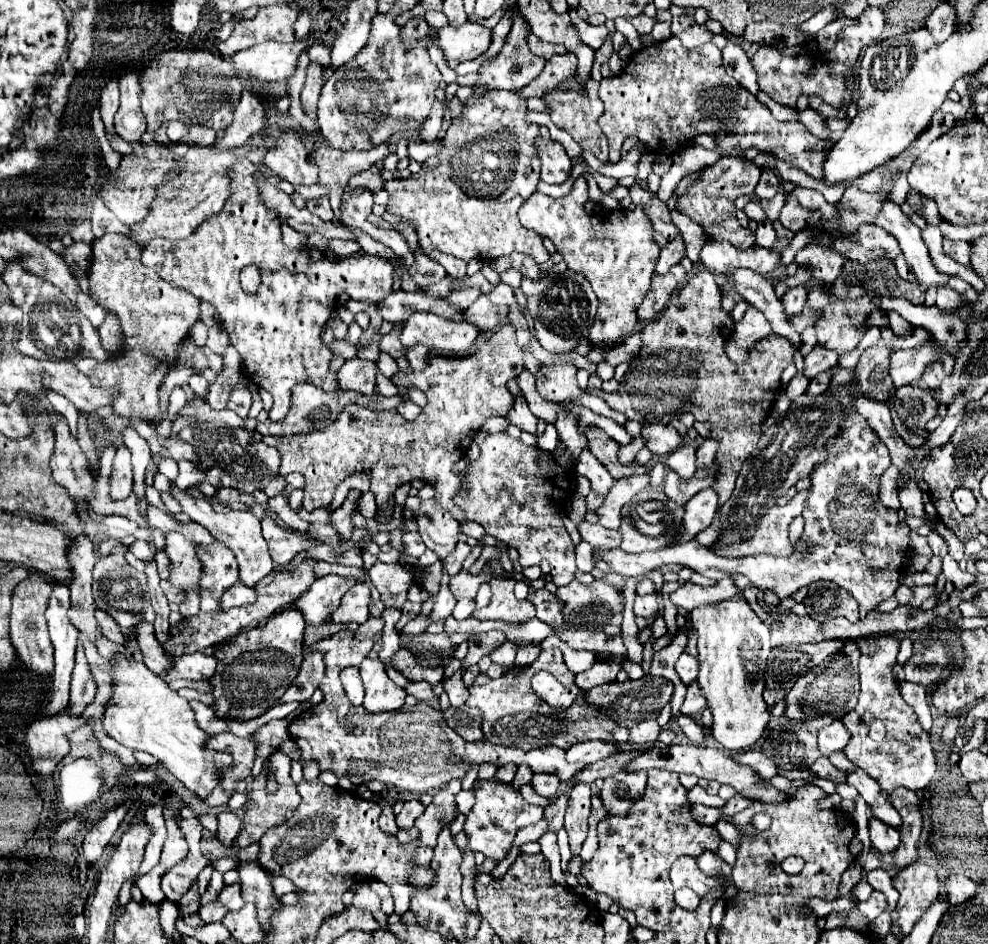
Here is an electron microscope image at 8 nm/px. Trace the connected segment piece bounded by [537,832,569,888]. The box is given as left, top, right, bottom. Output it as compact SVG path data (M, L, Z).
M547 832L537 842L541 847L541 853L549 863L551 878L559 885L568 888L569 886L561 869L561 857L556 834Z

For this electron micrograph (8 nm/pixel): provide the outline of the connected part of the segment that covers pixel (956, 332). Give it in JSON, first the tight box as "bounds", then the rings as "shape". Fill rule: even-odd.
{"bounds":[875,297,967,341],"shape":[[[879,297],[875,299],[875,309],[881,311],[897,311],[903,319],[907,319],[913,327],[927,329],[933,337],[941,341],[949,341],[951,337],[961,339],[967,335],[967,325],[953,313],[943,313],[937,307],[917,307],[913,303],[907,303],[905,299],[893,299],[893,297]]]}

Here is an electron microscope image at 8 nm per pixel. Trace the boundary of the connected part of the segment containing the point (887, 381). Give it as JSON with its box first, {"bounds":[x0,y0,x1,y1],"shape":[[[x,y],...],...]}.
{"bounds":[855,345,893,401],"shape":[[[885,345],[869,347],[861,355],[861,359],[855,367],[859,391],[863,391],[867,397],[877,399],[877,401],[883,401],[889,395],[889,389],[893,387],[891,377],[887,373],[889,353],[891,353],[891,349],[887,349]]]}

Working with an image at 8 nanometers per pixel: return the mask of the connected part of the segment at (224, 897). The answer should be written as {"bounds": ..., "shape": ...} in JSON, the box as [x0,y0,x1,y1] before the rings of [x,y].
{"bounds":[219,885,243,911],"shape":[[[239,885],[223,887],[221,893],[219,893],[219,901],[223,905],[227,905],[227,909],[231,909],[231,911],[241,909],[243,907],[243,899],[241,899],[241,893],[239,893]]]}

